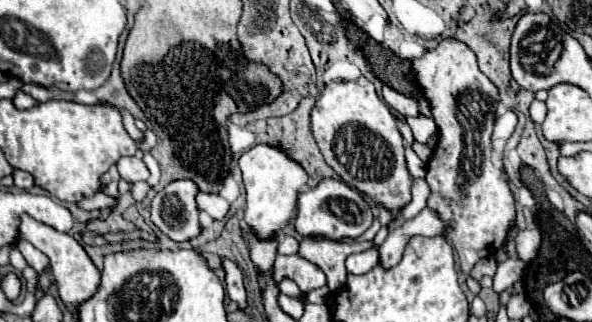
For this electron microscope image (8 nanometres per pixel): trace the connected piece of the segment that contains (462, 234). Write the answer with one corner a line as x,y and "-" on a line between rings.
442,39
434,49
428,49
422,57
412,61
414,81
420,87
422,95
430,103
432,117
438,125
438,143
428,161
426,183
432,189
428,197
428,207
436,209
442,219
450,225
448,239
454,245
460,267
466,275
470,269
484,257
494,255
506,241
506,231
510,221
514,221
514,197
506,181
506,171
494,167
492,163
492,133
496,125
496,105
498,105
498,87
480,71
474,51
458,39

